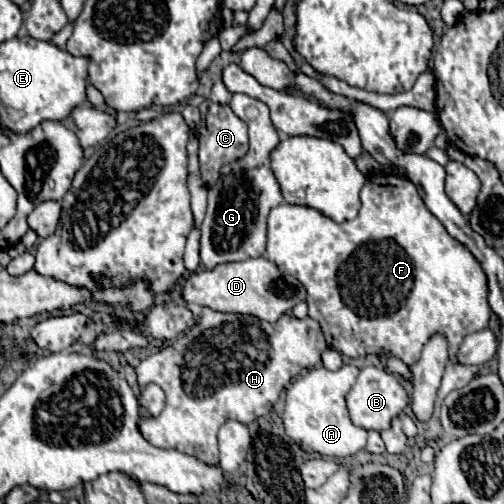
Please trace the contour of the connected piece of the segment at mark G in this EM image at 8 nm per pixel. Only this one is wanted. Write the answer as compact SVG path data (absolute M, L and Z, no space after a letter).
M232 94L230 102L232 112L248 124L250 148L246 156L224 164L220 168L220 178L214 186L208 188L208 208L206 218L200 226L200 258L204 268L212 270L220 262L228 260L246 260L256 258L266 252L266 218L268 212L282 204L280 186L270 170L268 154L278 144L278 132L272 126L268 106L246 94Z

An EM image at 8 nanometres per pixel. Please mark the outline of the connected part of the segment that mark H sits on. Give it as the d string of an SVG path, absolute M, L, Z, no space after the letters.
M202 308L200 322L184 332L172 346L144 358L138 368L138 384L158 384L166 392L166 406L160 416L144 418L140 422L142 436L156 448L174 448L182 454L196 456L202 462L218 462L218 440L216 432L226 420L240 420L244 424L266 416L276 404L280 392L288 382L304 368L318 364L320 354L328 348L320 324L312 318L296 318L290 314L280 316L274 324L262 322L256 316L246 314L222 314L216 310Z

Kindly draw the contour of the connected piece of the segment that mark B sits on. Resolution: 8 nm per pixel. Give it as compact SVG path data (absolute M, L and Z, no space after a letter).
M366 366L360 370L360 376L356 380L356 384L350 388L348 396L346 396L346 404L348 404L348 412L350 412L350 420L364 428L364 430L376 430L382 432L386 428L390 428L390 422L402 414L408 406L408 394L404 384L398 380L398 376L388 374L384 368L376 368L376 366Z

